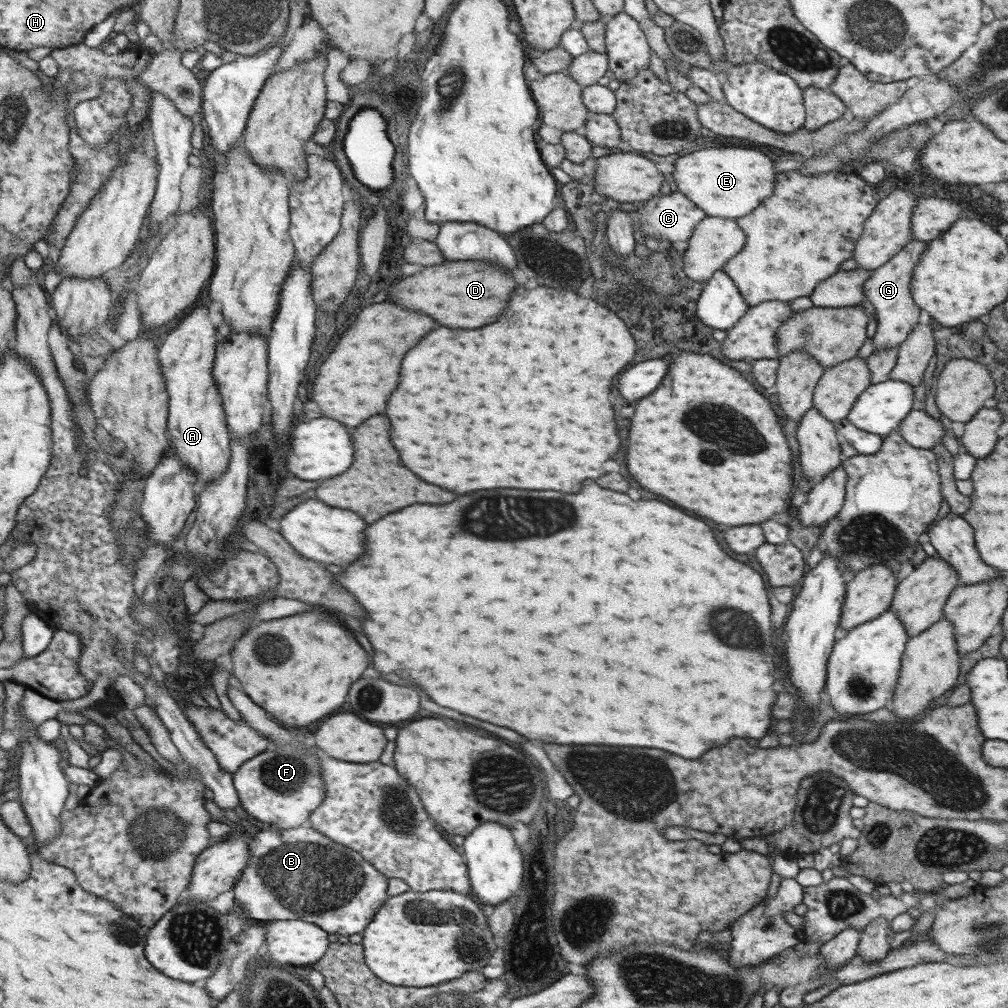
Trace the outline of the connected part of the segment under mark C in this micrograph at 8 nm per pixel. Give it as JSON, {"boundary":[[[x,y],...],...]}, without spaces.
{"boundary":[[[671,192],[669,195],[657,196],[645,200],[639,205],[632,214],[632,227],[634,230],[641,228],[645,238],[653,237],[654,239],[663,239],[671,242],[677,240],[687,240],[695,225],[706,217],[706,214],[695,203],[692,203],[687,197],[679,192]]]}

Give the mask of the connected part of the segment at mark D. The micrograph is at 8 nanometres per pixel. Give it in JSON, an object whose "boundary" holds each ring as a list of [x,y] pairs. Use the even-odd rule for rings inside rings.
{"boundary":[[[481,260],[446,261],[399,280],[389,288],[387,300],[423,312],[447,328],[479,328],[497,320],[503,308],[507,308],[505,304],[513,288],[511,274],[495,264]]]}

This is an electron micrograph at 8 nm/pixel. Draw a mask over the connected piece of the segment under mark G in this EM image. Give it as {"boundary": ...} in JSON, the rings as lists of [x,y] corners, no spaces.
{"boundary":[[[909,241],[888,262],[873,269],[869,278],[863,283],[864,304],[869,304],[874,308],[874,317],[877,320],[875,333],[871,337],[875,345],[873,353],[881,349],[897,348],[897,345],[906,339],[909,331],[917,324],[917,316],[921,309],[911,298],[910,278],[915,264],[925,249],[926,242]]]}

